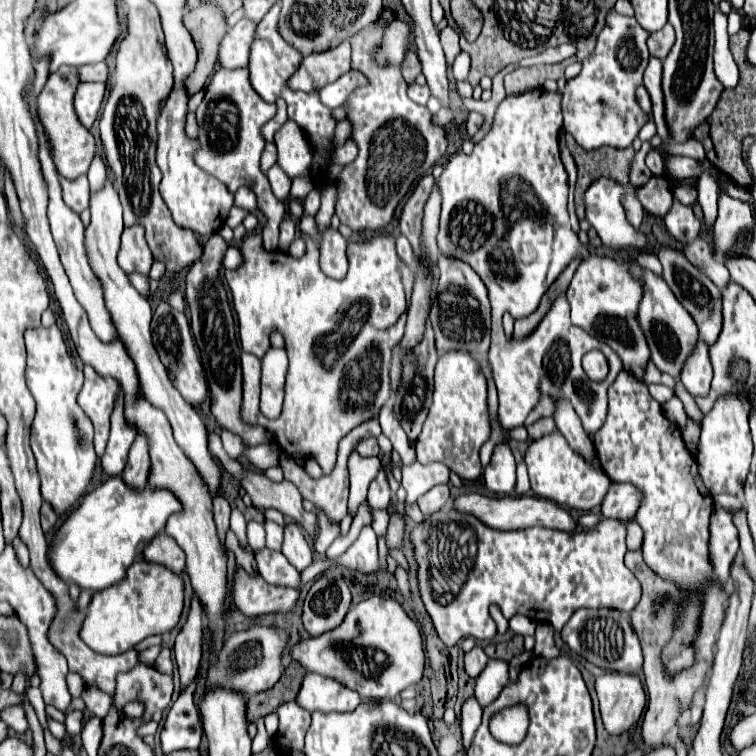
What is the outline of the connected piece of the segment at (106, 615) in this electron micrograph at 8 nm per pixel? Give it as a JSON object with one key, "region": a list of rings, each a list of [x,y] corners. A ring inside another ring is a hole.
{"region":[[[138,560],[130,566],[130,572],[122,584],[94,592],[80,636],[94,652],[122,654],[148,636],[170,632],[180,622],[182,610],[184,580],[162,564]]]}

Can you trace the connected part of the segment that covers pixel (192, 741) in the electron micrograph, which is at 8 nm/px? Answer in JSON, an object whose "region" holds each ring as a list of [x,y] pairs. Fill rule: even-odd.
{"region":[[[196,684],[184,690],[180,698],[172,704],[166,716],[164,730],[160,734],[164,754],[174,752],[174,750],[184,750],[184,748],[190,748],[190,750],[200,748],[202,724],[200,724],[200,716],[192,700],[194,690],[196,690]]]}

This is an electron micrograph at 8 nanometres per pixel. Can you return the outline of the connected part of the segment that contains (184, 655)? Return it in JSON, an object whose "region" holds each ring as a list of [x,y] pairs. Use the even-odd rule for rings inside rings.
{"region":[[[192,598],[192,608],[188,614],[188,622],[176,636],[174,656],[180,672],[180,688],[184,690],[196,678],[200,658],[202,658],[202,630],[204,630],[204,610],[198,598]]]}

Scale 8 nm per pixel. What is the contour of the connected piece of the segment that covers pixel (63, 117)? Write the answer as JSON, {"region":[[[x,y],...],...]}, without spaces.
{"region":[[[62,66],[48,76],[48,82],[38,96],[38,114],[40,114],[40,120],[44,122],[48,138],[52,142],[52,152],[54,152],[58,172],[66,180],[76,180],[80,176],[86,176],[90,162],[96,154],[96,140],[94,140],[92,132],[82,126],[82,122],[78,120],[76,110],[74,110],[74,94],[76,94],[78,84],[80,84],[78,68]]]}

